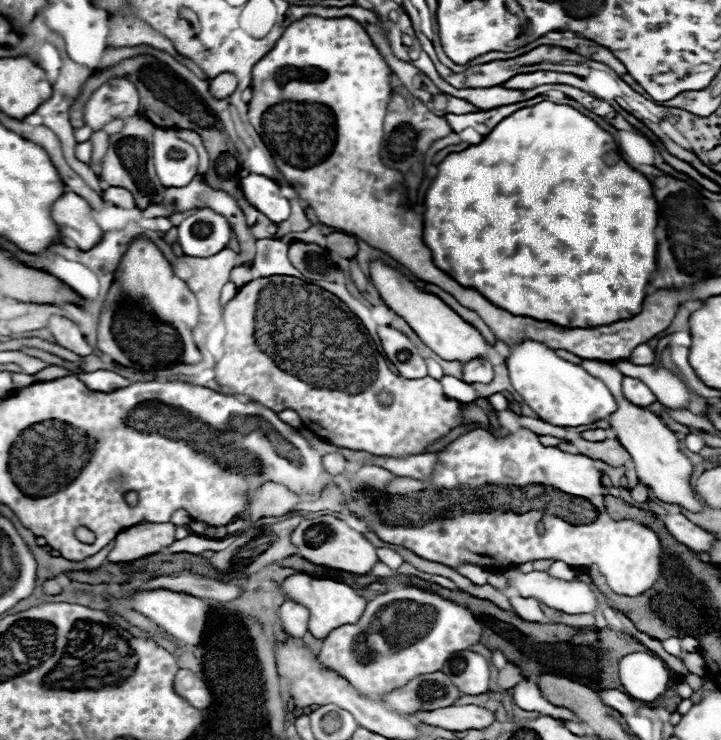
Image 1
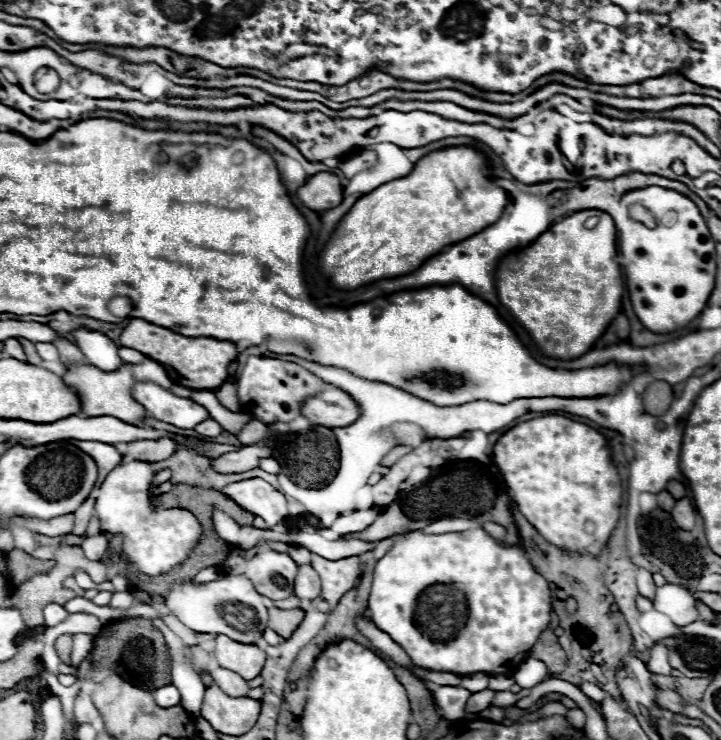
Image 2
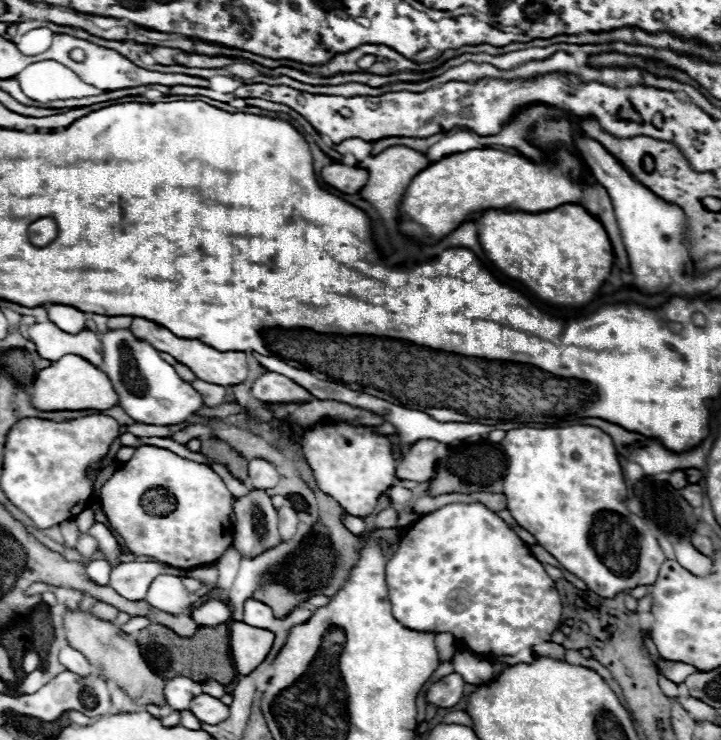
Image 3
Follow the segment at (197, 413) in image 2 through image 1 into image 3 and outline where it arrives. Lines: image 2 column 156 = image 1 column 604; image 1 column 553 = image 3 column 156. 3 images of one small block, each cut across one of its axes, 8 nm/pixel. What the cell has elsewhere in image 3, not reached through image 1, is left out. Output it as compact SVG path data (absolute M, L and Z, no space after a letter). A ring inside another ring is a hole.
M128 328L106 330L102 334L102 348L104 372L110 376L114 390L120 396L118 406L122 406L136 422L160 426L180 424L202 406L200 394L196 394L196 390L192 390L192 386L184 382L166 360L160 358L154 346L138 340Z

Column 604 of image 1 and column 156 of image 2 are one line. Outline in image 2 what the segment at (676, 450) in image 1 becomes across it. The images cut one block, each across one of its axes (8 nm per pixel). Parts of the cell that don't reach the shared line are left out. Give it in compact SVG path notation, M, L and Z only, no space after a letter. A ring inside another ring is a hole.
M150 358L144 360L142 364L124 364L122 368L114 372L102 372L90 364L76 364L76 366L70 366L70 370L64 374L64 382L72 386L76 394L80 394L80 410L86 418L114 416L134 426L144 424L144 420L150 418L150 414L144 410L144 406L140 406L140 402L132 398L132 386L136 382L156 382L158 386L164 386L164 388L172 386L172 380L168 378L166 370L158 362L152 362Z

